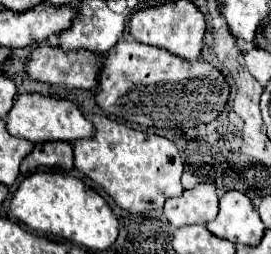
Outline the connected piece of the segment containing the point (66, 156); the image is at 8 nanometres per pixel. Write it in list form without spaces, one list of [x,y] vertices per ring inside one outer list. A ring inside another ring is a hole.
[[[50,141],[50,143],[36,143],[32,153],[20,165],[22,173],[30,173],[34,169],[52,169],[58,167],[62,171],[70,171],[72,165],[72,145],[66,141]]]

